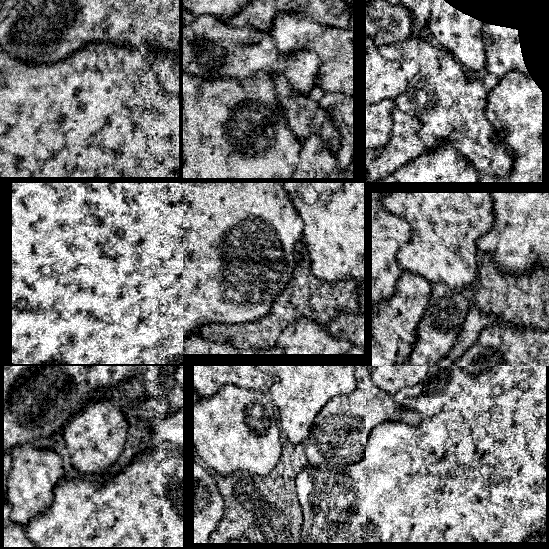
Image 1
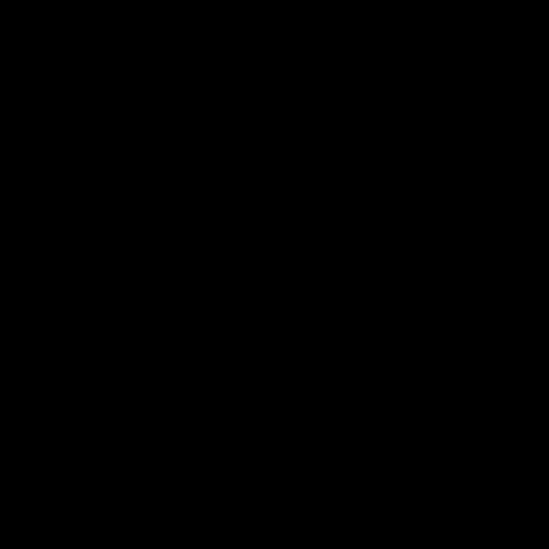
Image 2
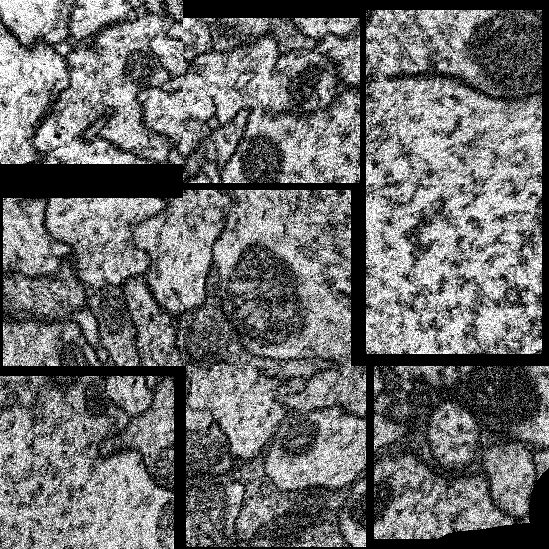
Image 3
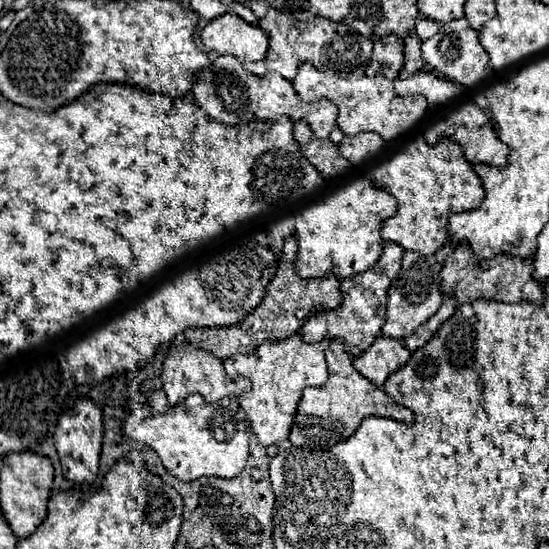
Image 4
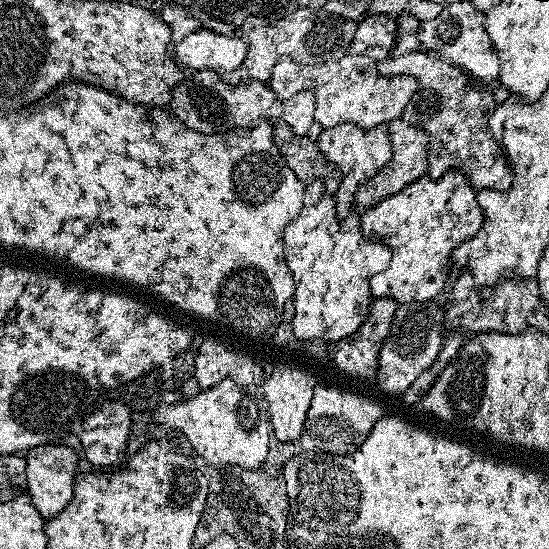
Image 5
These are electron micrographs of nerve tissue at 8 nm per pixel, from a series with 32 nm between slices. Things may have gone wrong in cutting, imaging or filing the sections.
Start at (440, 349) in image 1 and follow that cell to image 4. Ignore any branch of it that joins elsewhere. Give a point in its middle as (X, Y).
(413, 298)

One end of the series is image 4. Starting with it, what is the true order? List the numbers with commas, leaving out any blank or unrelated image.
4, 5, 3, 1

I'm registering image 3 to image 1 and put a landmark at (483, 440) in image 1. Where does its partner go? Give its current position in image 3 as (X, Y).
(33, 473)

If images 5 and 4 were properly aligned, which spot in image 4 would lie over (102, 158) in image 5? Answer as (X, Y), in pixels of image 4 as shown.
(121, 151)

